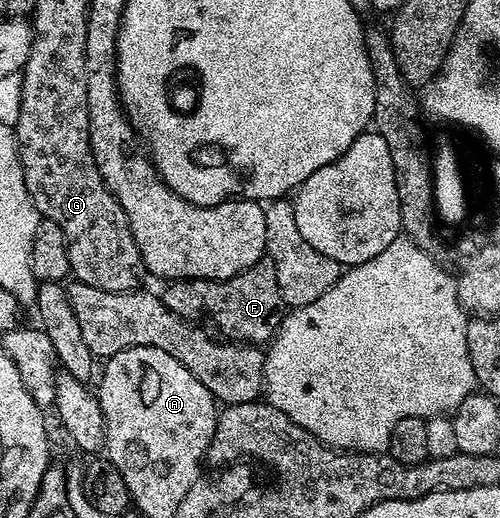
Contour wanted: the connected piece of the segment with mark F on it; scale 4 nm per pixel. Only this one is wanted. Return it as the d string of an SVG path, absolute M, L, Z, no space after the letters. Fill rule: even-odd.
M266 255L245 273L225 281L176 279L169 285L172 286L162 293L162 300L171 313L185 319L194 319L192 317L200 317L205 313L216 324L217 331L225 333L223 336L233 343L271 342L286 312L274 263Z

